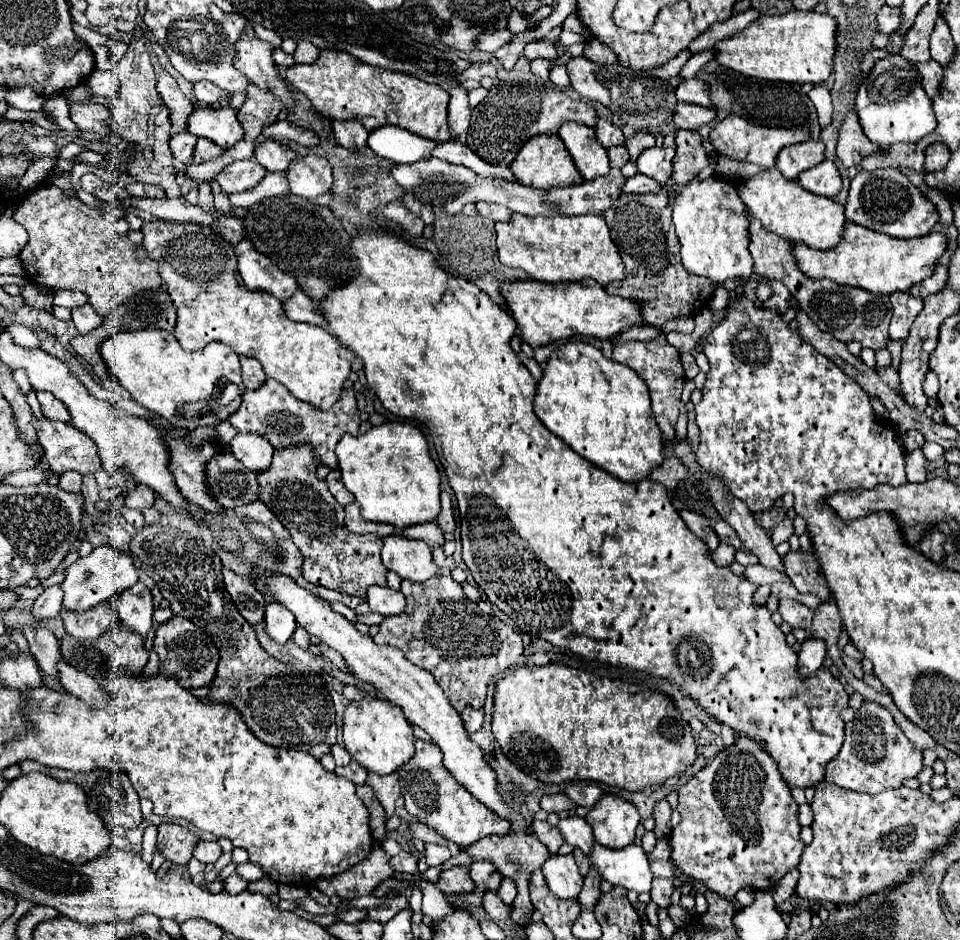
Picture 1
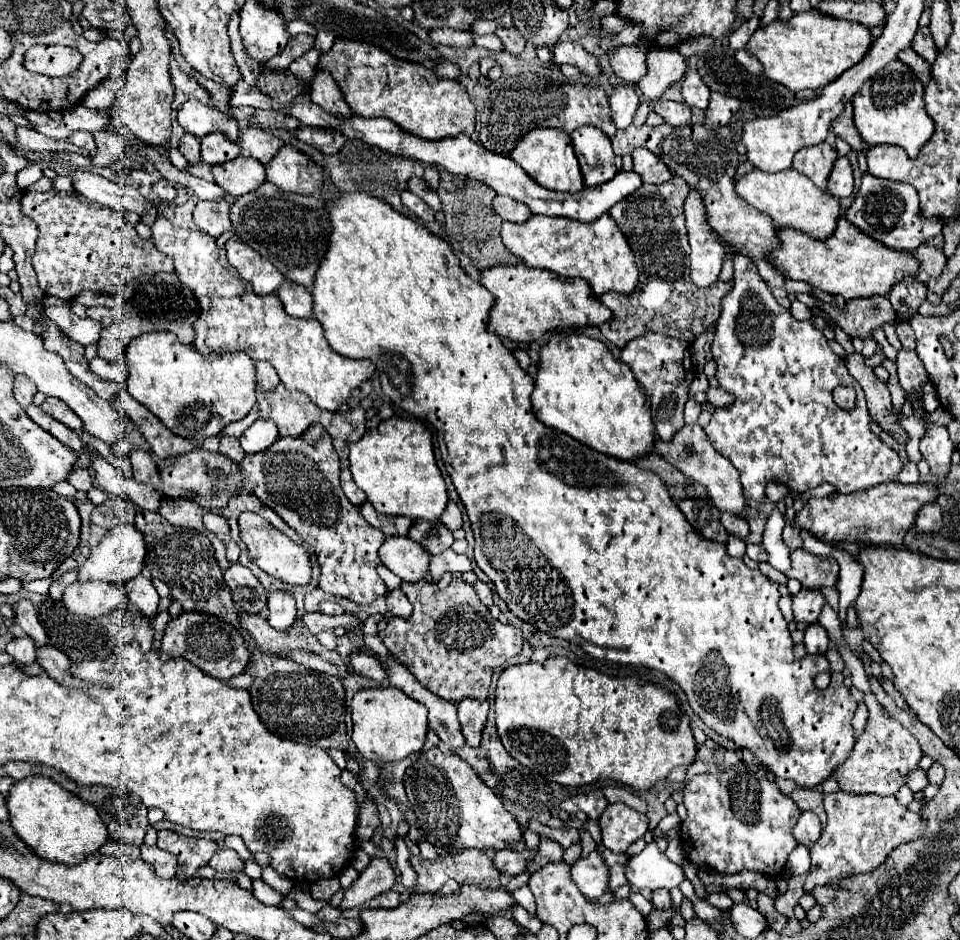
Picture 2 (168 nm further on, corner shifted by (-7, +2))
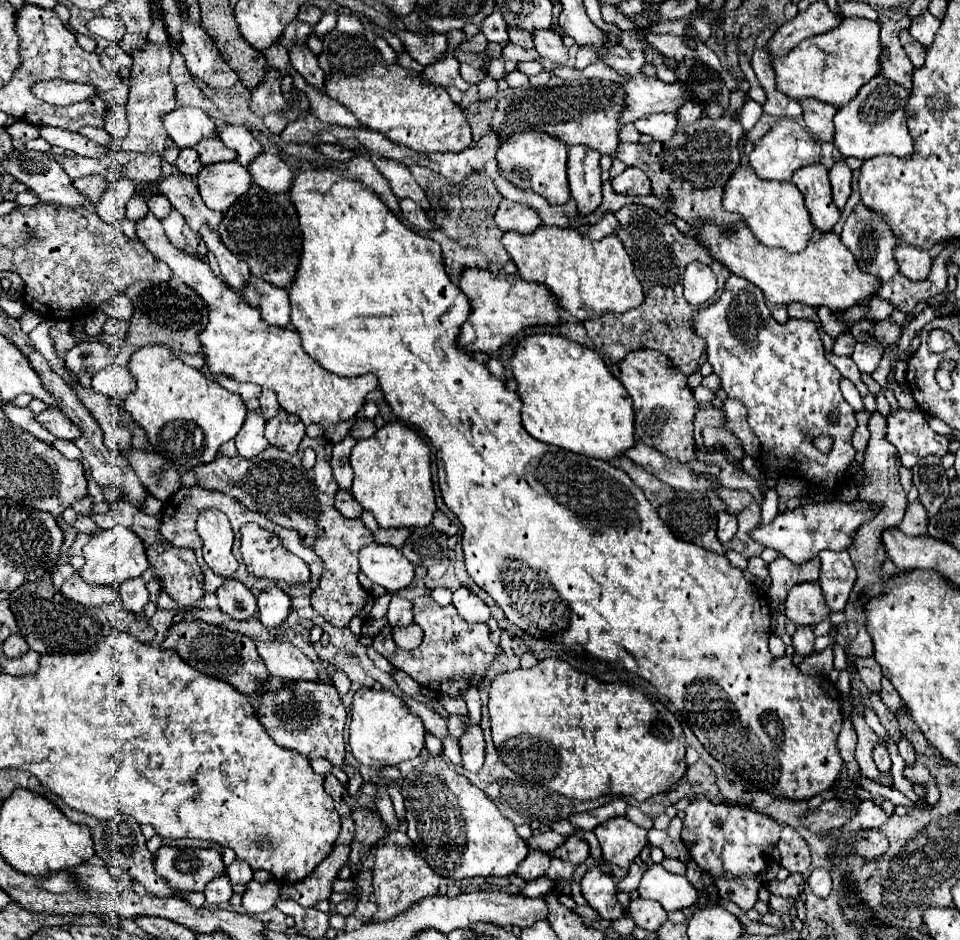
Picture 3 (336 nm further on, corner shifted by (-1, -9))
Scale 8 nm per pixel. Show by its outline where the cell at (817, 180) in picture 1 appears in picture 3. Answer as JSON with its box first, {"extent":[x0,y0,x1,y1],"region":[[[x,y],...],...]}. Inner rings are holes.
{"extent":[829,162,851,208],"region":[[[835,162],[829,170],[831,188],[833,188],[833,202],[837,208],[843,208],[849,194],[851,194],[851,168],[845,162]]]}

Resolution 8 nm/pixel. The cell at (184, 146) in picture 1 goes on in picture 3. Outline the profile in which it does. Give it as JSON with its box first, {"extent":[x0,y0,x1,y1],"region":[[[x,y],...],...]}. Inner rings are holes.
{"extent":[175,148,201,176],"region":[[[183,148],[175,160],[175,168],[181,172],[181,174],[187,174],[187,176],[197,176],[197,172],[201,170],[201,162],[199,162],[199,156],[197,156],[197,150],[195,148]]]}

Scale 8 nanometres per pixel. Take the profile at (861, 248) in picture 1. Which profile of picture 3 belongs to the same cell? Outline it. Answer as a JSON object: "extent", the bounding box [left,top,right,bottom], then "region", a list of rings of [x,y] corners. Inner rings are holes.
{"extent":[695,222,881,312],"region":[[[737,222],[731,230],[723,230],[715,224],[703,224],[703,226],[697,226],[695,230],[699,234],[699,242],[711,252],[711,256],[715,260],[719,260],[723,266],[727,266],[733,274],[743,276],[749,282],[753,282],[755,286],[759,286],[763,290],[765,298],[773,304],[803,302],[803,304],[809,304],[815,308],[827,306],[833,312],[845,312],[845,310],[853,308],[855,304],[859,304],[861,300],[871,298],[881,288],[881,280],[877,280],[875,276],[869,276],[857,268],[857,260],[853,260],[853,254],[845,248],[845,244],[841,244],[841,238],[835,232],[813,232],[809,246],[799,254],[791,254],[783,248],[769,248],[769,246],[761,244],[753,236],[753,232],[749,232],[749,226],[745,222]]]}

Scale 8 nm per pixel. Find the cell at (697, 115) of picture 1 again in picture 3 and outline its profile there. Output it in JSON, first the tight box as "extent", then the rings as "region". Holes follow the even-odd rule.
{"extent":[635,112,677,140],"region":[[[667,112],[643,116],[641,120],[635,122],[635,128],[641,134],[649,134],[653,140],[669,140],[673,138],[673,132],[677,130],[677,116]]]}

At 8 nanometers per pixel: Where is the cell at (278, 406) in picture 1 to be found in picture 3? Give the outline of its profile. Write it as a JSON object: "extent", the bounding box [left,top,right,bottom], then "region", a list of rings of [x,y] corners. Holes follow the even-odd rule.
{"extent":[265,408,303,452],"region":[[[279,408],[277,416],[273,416],[273,420],[267,420],[265,424],[265,438],[279,450],[297,452],[297,446],[303,440],[303,424],[297,416]]]}

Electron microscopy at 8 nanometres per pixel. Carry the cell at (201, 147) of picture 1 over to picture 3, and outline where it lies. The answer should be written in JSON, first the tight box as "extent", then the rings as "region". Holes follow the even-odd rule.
{"extent":[195,138,237,166],"region":[[[219,138],[215,140],[201,140],[195,150],[199,152],[199,158],[201,158],[201,164],[203,166],[209,166],[209,164],[215,164],[215,162],[225,162],[225,160],[235,160],[237,154],[233,150],[229,150]]]}

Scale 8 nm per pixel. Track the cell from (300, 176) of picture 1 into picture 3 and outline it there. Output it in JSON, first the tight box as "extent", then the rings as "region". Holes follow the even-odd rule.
{"extent":[249,154,295,194],"region":[[[259,154],[251,164],[249,172],[253,176],[253,182],[267,192],[283,192],[287,194],[293,186],[295,174],[289,170],[289,166],[281,160],[277,154]]]}

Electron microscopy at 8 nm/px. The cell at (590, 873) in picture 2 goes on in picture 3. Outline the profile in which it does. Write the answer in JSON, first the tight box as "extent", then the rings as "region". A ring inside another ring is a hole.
{"extent":[581,866,623,920],"region":[[[597,866],[589,868],[587,874],[581,880],[581,894],[587,900],[587,904],[599,912],[601,918],[613,920],[623,916],[623,910],[615,898],[617,888],[615,880],[603,874]]]}

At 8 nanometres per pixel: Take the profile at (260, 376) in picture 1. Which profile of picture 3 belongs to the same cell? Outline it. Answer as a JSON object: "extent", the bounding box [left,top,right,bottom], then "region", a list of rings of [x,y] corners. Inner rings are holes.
{"extent":[259,390,279,418],"region":[[[263,390],[259,396],[259,404],[261,404],[261,412],[265,418],[271,418],[277,414],[279,404],[277,404],[277,396],[273,390]]]}

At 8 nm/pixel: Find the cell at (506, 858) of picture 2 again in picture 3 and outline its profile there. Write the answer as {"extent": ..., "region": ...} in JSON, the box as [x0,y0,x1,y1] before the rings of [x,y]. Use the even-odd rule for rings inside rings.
{"extent":[517,852,549,882],"region":[[[529,852],[529,856],[519,864],[517,876],[529,882],[533,878],[543,876],[547,868],[549,868],[549,856],[545,852]]]}

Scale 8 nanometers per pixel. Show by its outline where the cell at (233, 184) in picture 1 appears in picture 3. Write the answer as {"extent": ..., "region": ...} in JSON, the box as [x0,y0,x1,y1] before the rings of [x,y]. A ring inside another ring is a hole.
{"extent":[197,160,253,212],"region":[[[237,160],[203,166],[197,174],[197,188],[203,202],[217,212],[227,212],[229,206],[253,186],[249,170]]]}

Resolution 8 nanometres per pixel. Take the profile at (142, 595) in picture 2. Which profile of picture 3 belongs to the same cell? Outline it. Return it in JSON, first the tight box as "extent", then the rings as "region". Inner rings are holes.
{"extent":[119,578,149,614],"region":[[[141,578],[125,580],[119,588],[119,594],[121,594],[127,610],[131,610],[133,614],[143,614],[143,608],[149,602],[149,592],[147,592],[145,582]]]}

